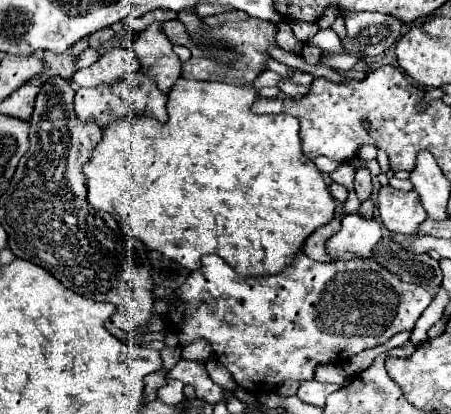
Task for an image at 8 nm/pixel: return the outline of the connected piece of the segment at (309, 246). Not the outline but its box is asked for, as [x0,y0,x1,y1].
[303,218,341,262]

